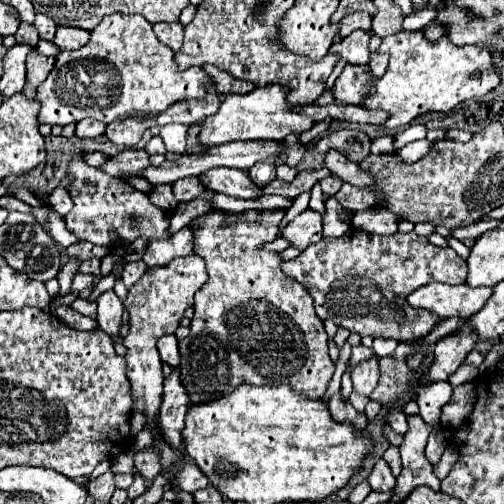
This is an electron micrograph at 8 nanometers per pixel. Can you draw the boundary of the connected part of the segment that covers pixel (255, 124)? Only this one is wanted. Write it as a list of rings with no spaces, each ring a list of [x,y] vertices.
[[[264,86],[254,88],[248,94],[228,94],[220,104],[218,112],[206,116],[200,122],[200,142],[210,148],[216,144],[226,144],[232,140],[284,140],[288,132],[304,132],[310,130],[314,120],[306,120],[306,114],[292,110],[286,102],[280,86]]]

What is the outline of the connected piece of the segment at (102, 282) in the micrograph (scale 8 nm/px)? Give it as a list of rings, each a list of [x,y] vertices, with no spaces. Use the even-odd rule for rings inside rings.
[[[113,272],[106,277],[100,278],[98,283],[94,286],[88,300],[94,302],[102,292],[112,289],[115,284],[115,279],[115,274]]]

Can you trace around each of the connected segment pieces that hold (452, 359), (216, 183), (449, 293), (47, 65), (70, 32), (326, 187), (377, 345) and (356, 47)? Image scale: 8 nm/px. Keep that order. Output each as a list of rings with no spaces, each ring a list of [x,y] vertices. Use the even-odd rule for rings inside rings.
[[[460,330],[460,334],[440,340],[434,350],[434,362],[424,374],[424,378],[428,382],[446,380],[464,362],[466,354],[474,348],[474,344],[476,344],[476,336],[472,334],[472,330]]]
[[[212,168],[204,174],[200,174],[200,180],[206,188],[214,192],[222,192],[234,198],[244,200],[258,200],[264,192],[262,186],[254,184],[248,172],[236,170],[236,168]]]
[[[430,282],[412,292],[408,296],[408,304],[412,308],[428,310],[438,318],[448,318],[448,316],[468,318],[486,304],[490,294],[492,288],[472,288],[466,284],[450,286],[450,284]]]
[[[32,48],[28,58],[26,58],[26,68],[28,68],[28,74],[26,74],[26,86],[24,86],[24,94],[26,98],[34,98],[36,94],[36,88],[44,82],[44,78],[50,74],[50,70],[54,68],[54,62],[56,58],[54,56],[44,56],[40,50]]]
[[[58,26],[54,44],[58,44],[62,50],[78,50],[84,44],[88,44],[88,38],[88,30],[76,30],[74,26]]]
[[[328,176],[328,178],[324,178],[320,184],[322,184],[322,192],[324,192],[326,196],[334,196],[334,194],[340,190],[342,180],[340,180],[338,176]]]
[[[376,338],[376,340],[374,340],[372,350],[374,350],[374,354],[376,354],[378,358],[382,358],[382,356],[392,354],[392,352],[396,350],[396,346],[398,346],[398,342],[396,342],[396,340],[384,340],[384,338]]]
[[[356,30],[348,38],[342,38],[340,42],[334,42],[328,52],[336,54],[340,60],[346,60],[348,64],[368,64],[368,40],[372,32]]]

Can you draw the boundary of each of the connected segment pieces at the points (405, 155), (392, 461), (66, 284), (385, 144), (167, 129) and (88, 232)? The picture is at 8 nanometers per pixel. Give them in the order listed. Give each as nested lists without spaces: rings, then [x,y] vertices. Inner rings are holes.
[[[418,140],[418,142],[412,142],[412,144],[406,144],[404,148],[398,150],[398,156],[406,162],[406,164],[414,164],[416,160],[424,158],[424,154],[428,154],[430,150],[430,142],[428,140]]]
[[[389,446],[389,448],[384,452],[383,458],[388,462],[394,476],[398,477],[402,470],[399,448],[396,446]]]
[[[70,260],[67,262],[66,265],[62,267],[60,272],[58,273],[60,292],[58,292],[58,296],[56,296],[56,298],[60,298],[60,296],[66,296],[66,294],[70,294],[70,288],[72,288],[72,281],[77,273],[79,265],[79,260]]]
[[[380,136],[380,138],[374,138],[370,152],[372,152],[372,154],[394,152],[394,136]]]
[[[166,124],[160,128],[160,138],[166,144],[168,152],[184,154],[186,152],[186,126],[184,124]]]
[[[84,152],[72,154],[72,160],[68,162],[66,178],[70,180],[68,194],[74,202],[74,208],[64,216],[66,228],[78,238],[88,240],[92,244],[118,248],[122,244],[130,244],[136,238],[146,238],[146,242],[152,240],[166,240],[172,238],[170,234],[170,212],[154,206],[146,192],[140,192],[132,188],[128,182],[108,176],[104,170],[88,166],[84,162]]]

